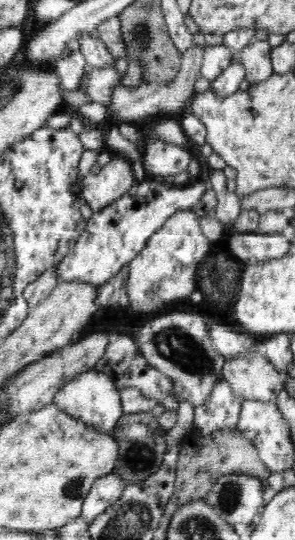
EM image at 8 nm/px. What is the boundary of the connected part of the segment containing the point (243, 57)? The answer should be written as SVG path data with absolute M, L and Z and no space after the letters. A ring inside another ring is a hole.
M255 37L249 44L237 52L236 56L243 63L245 79L251 85L267 80L273 73L270 57L272 46L267 40L259 40Z

